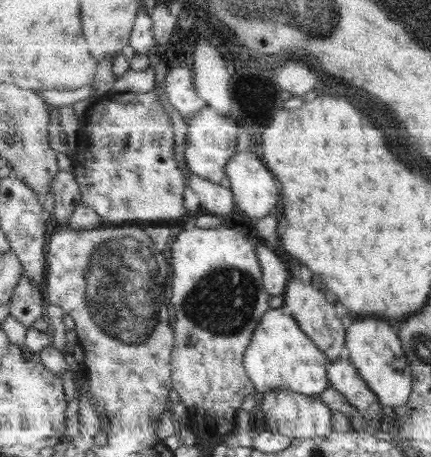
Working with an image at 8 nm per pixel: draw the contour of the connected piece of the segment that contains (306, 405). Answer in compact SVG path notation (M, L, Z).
M289 389L271 390L265 394L265 402L261 402L267 430L275 431L294 439L329 437L335 430L331 407L315 395L305 395Z

